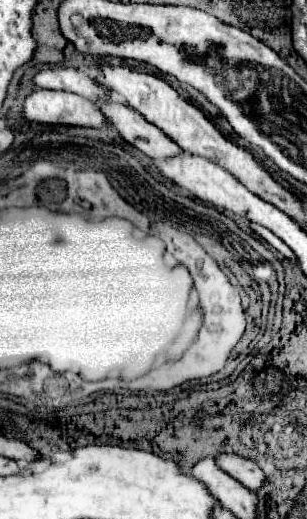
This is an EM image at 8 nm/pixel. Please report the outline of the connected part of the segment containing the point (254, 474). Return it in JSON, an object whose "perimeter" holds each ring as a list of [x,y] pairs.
{"perimeter":[[[219,454],[215,460],[221,464],[221,468],[225,468],[225,472],[233,474],[233,478],[241,480],[241,484],[245,484],[249,490],[259,490],[267,482],[267,474],[261,470],[261,466],[249,458],[237,454]]]}

